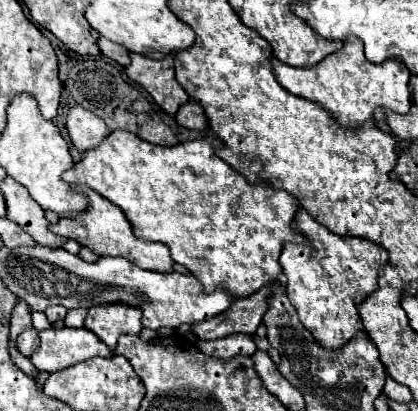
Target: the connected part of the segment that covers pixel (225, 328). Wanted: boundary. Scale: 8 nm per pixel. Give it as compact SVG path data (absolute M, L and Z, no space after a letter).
M263 288L249 298L233 300L233 304L219 316L205 320L203 324L195 324L193 332L199 340L217 340L229 334L249 334L253 336L257 326L261 324L263 314L267 312L267 298L271 296L271 288Z

